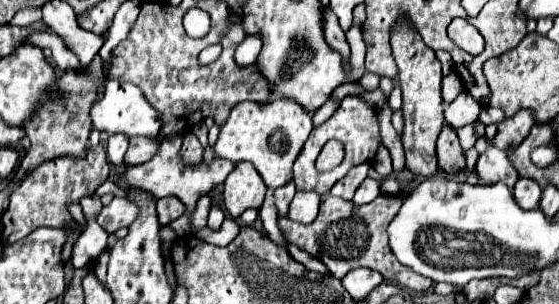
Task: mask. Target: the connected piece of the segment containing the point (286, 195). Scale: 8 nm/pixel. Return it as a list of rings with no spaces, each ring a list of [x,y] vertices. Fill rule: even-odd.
[[[289,179],[283,187],[275,189],[273,197],[275,197],[275,205],[277,205],[279,215],[287,215],[287,207],[289,207],[293,195],[295,195],[295,183],[293,183],[293,179]]]

